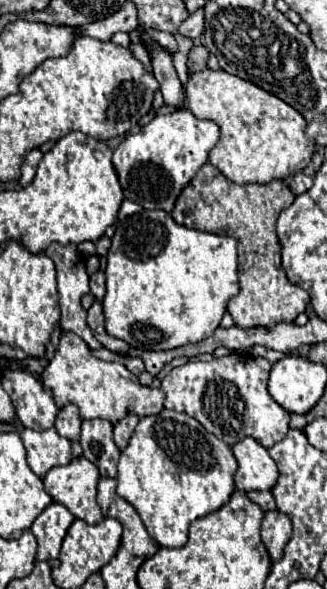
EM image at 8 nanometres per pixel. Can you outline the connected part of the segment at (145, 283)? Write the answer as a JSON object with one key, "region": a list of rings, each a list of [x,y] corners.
{"region":[[[162,209],[136,213],[116,225],[106,265],[106,331],[134,349],[168,351],[210,337],[238,289],[238,241],[178,225]]]}

